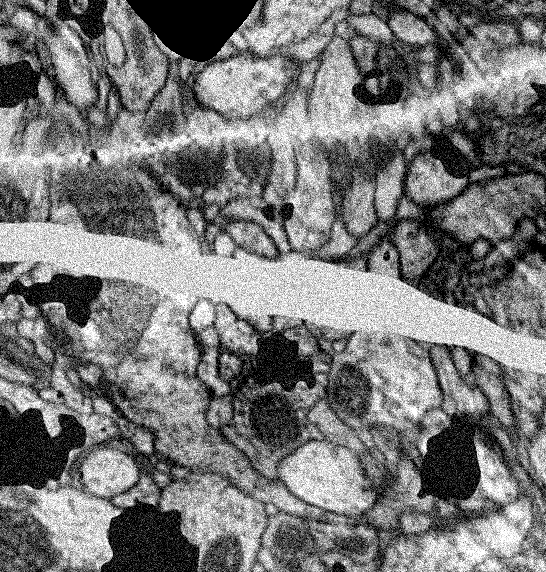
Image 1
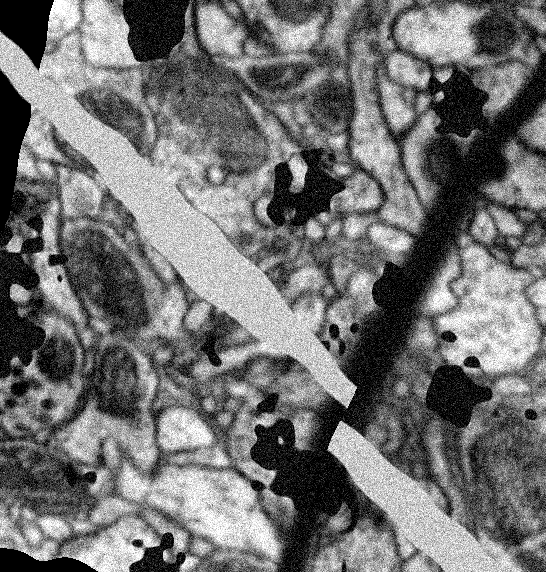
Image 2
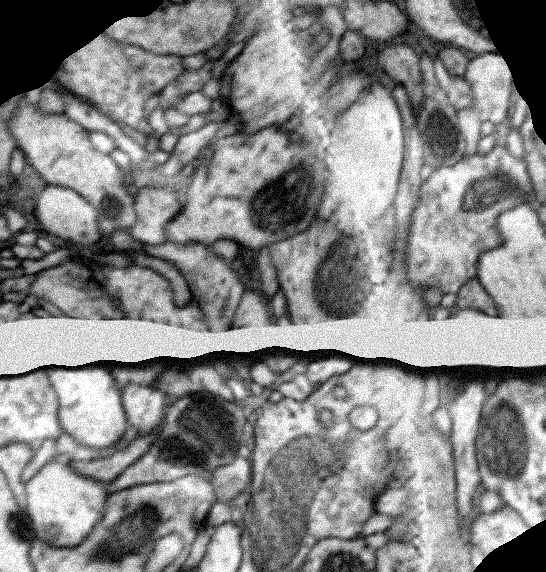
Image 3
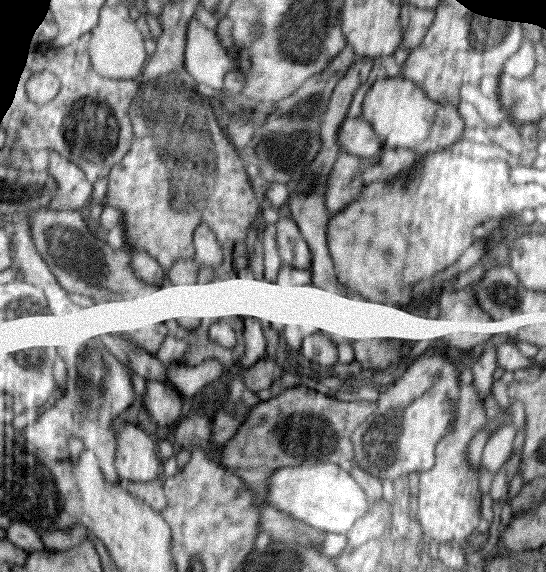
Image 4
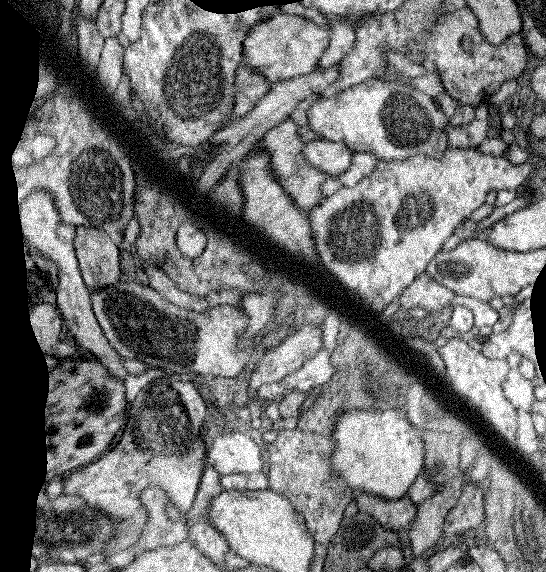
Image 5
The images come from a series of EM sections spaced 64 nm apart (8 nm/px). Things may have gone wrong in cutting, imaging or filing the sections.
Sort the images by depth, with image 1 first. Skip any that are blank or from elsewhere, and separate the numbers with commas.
1, 3, 4, 2, 5

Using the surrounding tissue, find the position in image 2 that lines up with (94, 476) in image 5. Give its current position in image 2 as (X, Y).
(68, 437)

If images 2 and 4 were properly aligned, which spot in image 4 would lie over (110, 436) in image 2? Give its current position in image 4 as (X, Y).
(79, 443)

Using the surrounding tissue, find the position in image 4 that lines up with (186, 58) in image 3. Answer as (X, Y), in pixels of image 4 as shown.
(514, 496)

